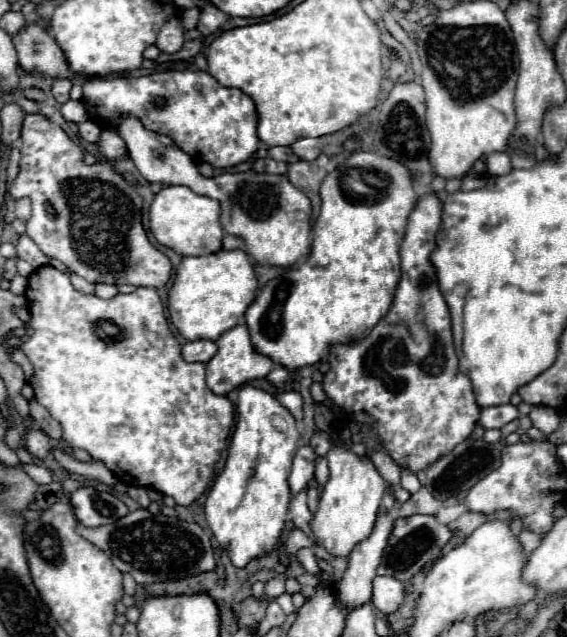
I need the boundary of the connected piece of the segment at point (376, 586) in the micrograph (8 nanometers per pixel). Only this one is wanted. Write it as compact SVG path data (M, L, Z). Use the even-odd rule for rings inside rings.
M375 577L373 579L373 605L383 615L395 613L405 601L405 587L397 579L391 577Z

